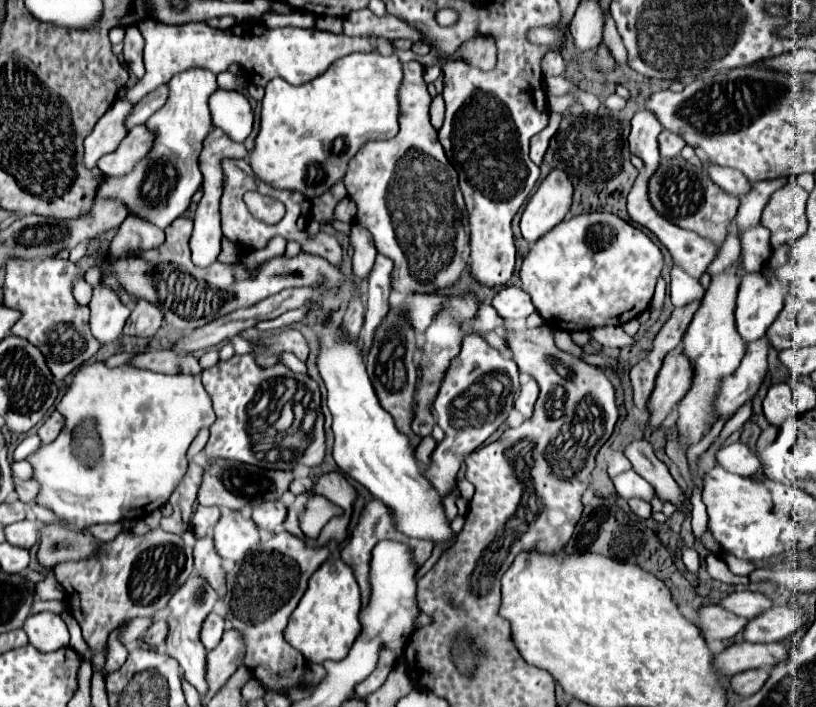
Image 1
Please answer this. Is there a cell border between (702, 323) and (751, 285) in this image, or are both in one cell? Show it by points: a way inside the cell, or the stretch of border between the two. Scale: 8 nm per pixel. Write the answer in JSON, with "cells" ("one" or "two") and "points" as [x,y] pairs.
{"cells":"two","points":[[744,273],[740,288],[737,290],[735,324],[737,332],[740,333],[742,339],[747,344]]}

